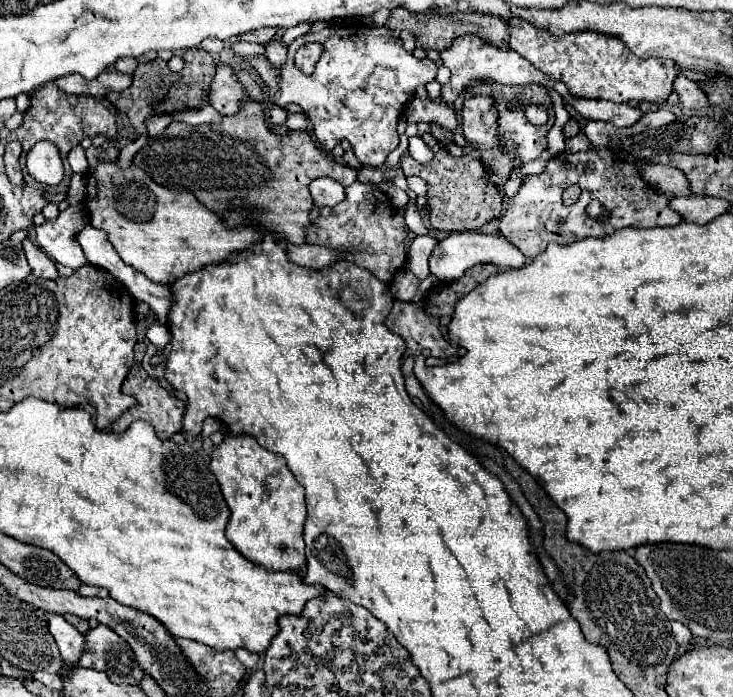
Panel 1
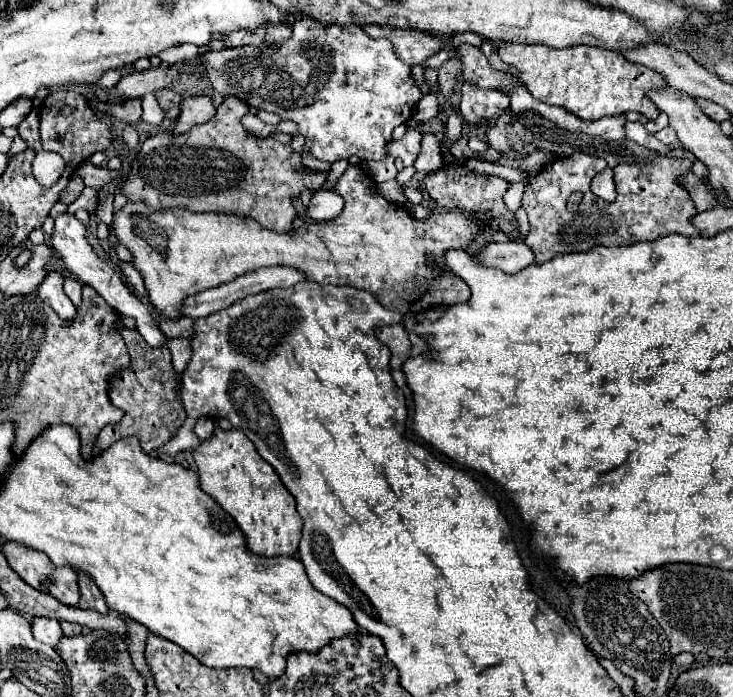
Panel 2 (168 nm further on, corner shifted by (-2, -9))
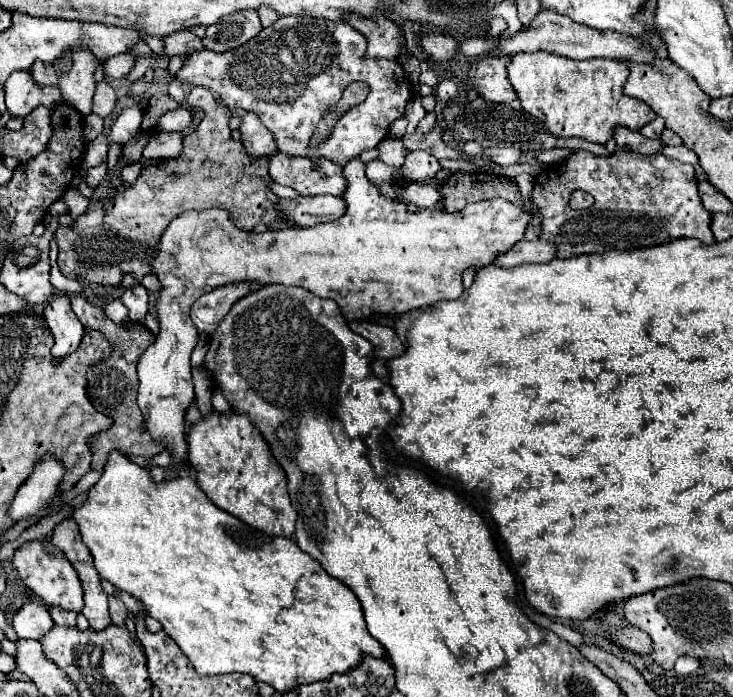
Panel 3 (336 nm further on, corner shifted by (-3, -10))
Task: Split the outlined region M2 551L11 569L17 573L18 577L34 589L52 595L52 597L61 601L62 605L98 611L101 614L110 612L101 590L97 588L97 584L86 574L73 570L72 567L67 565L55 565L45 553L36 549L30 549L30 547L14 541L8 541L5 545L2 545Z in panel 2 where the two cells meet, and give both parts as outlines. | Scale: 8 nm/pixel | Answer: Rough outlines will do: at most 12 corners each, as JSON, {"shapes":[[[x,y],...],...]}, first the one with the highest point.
{"shapes":[[[14,541],[2,545],[25,583],[77,606],[77,571]],[[77,571],[80,599],[76,607],[98,611],[110,610],[97,584]]]}

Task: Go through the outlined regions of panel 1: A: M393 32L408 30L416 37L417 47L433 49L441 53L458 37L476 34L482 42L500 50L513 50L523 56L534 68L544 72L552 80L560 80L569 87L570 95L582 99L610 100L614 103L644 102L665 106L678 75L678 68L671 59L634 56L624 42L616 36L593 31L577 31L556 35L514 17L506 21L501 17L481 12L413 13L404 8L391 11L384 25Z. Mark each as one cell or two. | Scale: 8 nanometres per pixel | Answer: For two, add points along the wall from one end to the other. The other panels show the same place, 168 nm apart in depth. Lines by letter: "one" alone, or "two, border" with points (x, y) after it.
A: two, border (508, 21), (508, 45), (510, 48)

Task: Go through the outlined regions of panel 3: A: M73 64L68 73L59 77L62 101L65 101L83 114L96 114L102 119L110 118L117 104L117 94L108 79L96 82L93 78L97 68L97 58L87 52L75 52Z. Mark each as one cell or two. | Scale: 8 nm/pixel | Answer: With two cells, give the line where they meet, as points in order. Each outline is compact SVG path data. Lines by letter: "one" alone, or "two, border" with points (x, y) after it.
A: two, border (96, 82), (92, 96), (93, 112)

